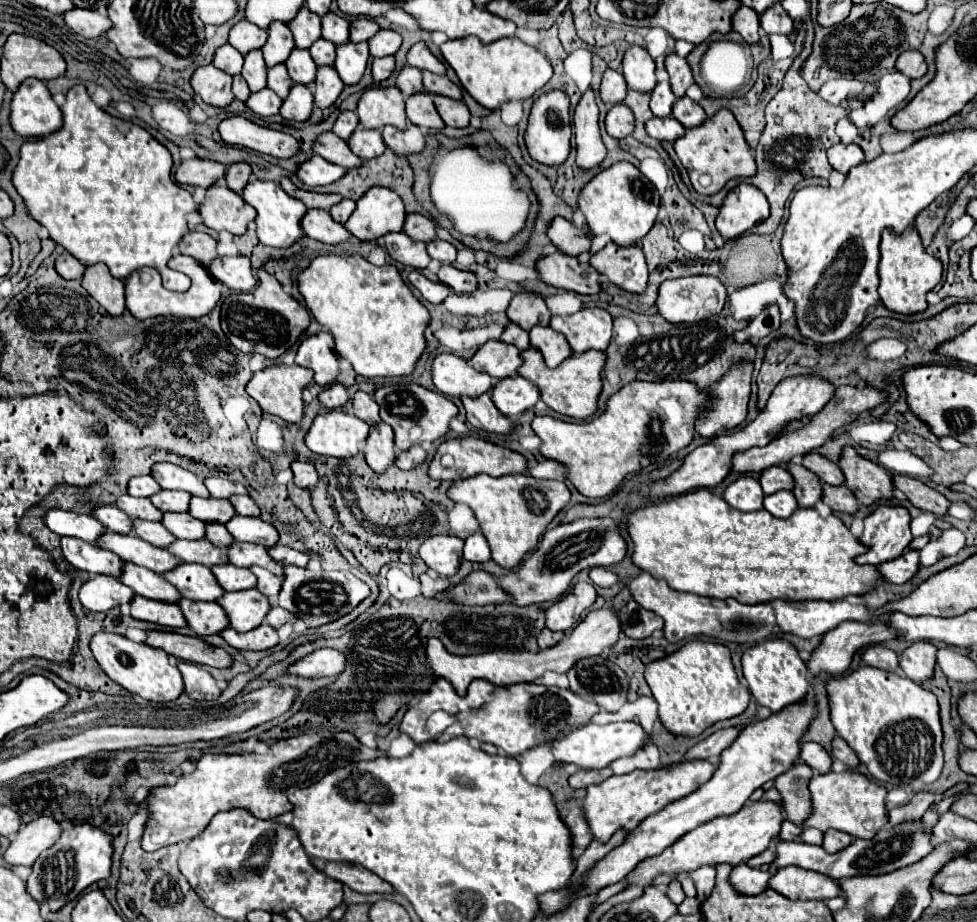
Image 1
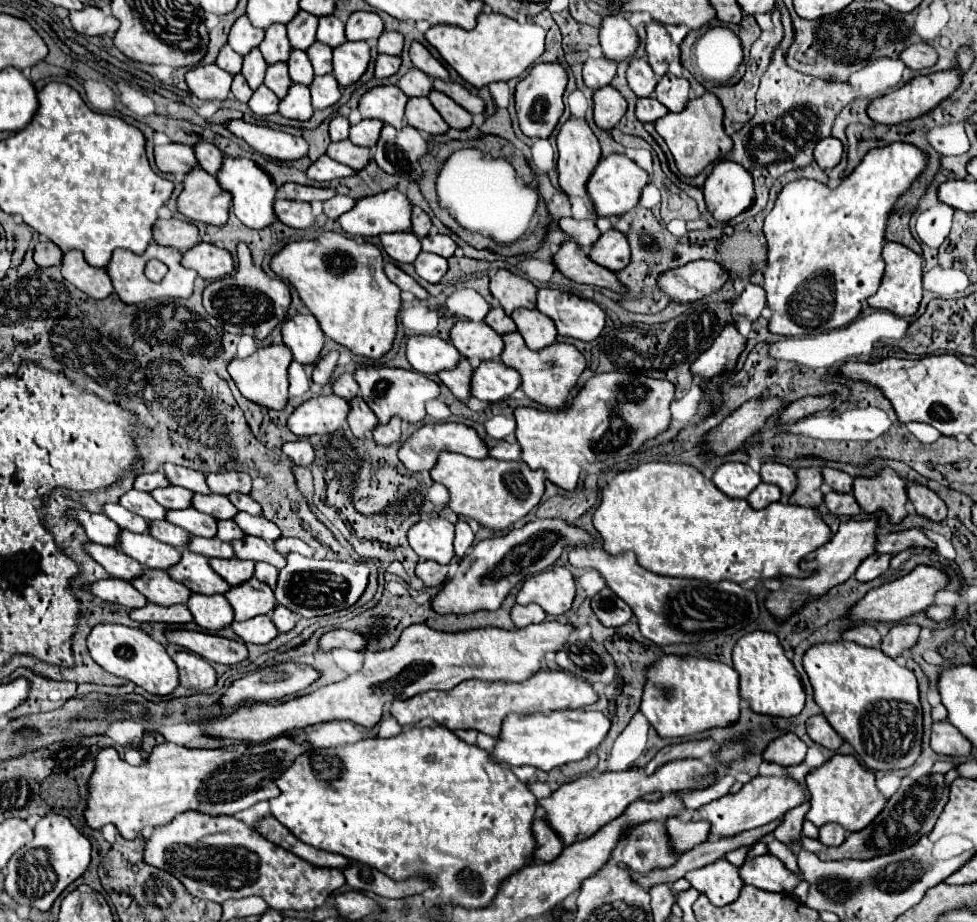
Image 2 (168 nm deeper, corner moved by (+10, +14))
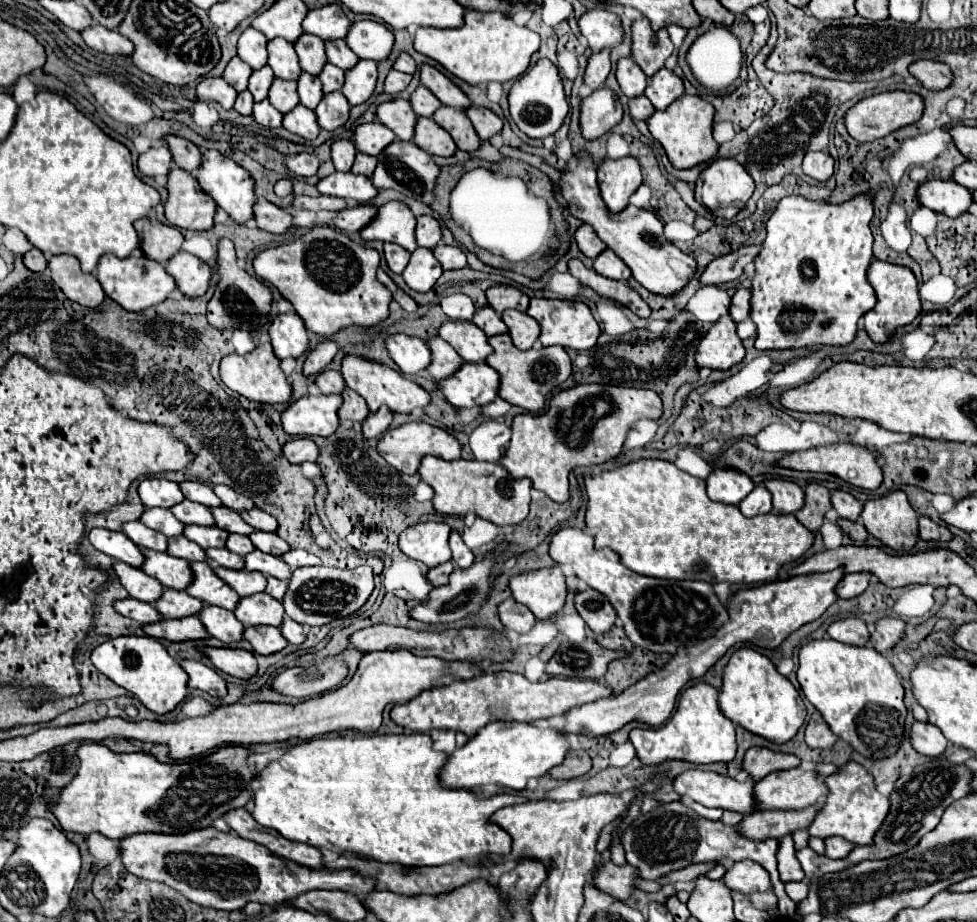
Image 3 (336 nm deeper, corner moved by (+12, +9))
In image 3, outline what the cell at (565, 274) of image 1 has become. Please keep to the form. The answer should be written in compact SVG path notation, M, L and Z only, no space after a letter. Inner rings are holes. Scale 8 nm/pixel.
M571 258L571 260L569 260L569 272L571 272L583 286L593 288L599 296L609 298L609 300L613 300L613 302L619 302L619 304L623 304L623 306L629 306L629 310L635 312L635 314L641 316L641 318L649 318L651 308L647 306L647 302L645 302L633 288L629 288L623 280L603 278L603 276L597 274L595 270L587 270L587 268L583 266L583 262L577 260L577 258Z

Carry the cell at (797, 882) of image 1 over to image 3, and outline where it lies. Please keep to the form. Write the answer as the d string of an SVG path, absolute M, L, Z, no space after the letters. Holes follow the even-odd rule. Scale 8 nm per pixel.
M735 862L723 876L723 882L741 894L753 894L753 892L767 892L773 890L769 872L763 866L757 866L757 862Z

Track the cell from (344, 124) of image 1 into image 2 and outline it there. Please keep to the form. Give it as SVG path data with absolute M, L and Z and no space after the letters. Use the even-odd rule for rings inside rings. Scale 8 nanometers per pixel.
M335 117L329 125L329 133L331 133L331 141L343 141L349 139L349 123L345 117Z

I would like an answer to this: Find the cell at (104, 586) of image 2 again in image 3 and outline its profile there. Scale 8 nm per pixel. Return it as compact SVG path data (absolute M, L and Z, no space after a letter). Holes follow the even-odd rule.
M125 598L125 600L115 600L115 610L131 620L137 620L141 624L147 622L157 622L161 620L161 614L153 608L153 604L149 602L137 602L133 598Z

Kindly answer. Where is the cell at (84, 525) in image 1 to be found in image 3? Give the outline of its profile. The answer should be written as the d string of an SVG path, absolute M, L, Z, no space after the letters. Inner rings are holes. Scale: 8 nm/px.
M93 528L89 532L89 542L99 552L103 552L119 562L125 562L135 568L139 568L143 564L143 556L141 556L139 548L123 532L115 532L115 530L107 530L107 528Z

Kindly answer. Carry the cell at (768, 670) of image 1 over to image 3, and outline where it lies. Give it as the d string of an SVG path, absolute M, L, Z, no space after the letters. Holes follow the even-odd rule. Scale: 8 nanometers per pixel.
M747 646L739 648L725 666L719 700L721 710L729 720L777 744L791 740L807 716L806 708L799 700L797 688L777 672L775 664L767 656Z

